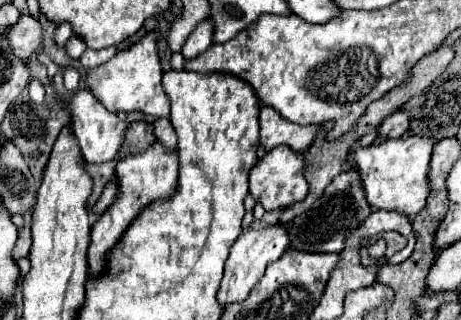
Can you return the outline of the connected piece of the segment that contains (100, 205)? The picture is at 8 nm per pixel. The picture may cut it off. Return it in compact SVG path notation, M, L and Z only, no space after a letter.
M112 180L112 182L106 186L102 198L94 204L94 212L96 212L96 214L102 214L102 212L104 212L104 210L114 202L114 200L116 200L116 188L118 188L116 180Z

